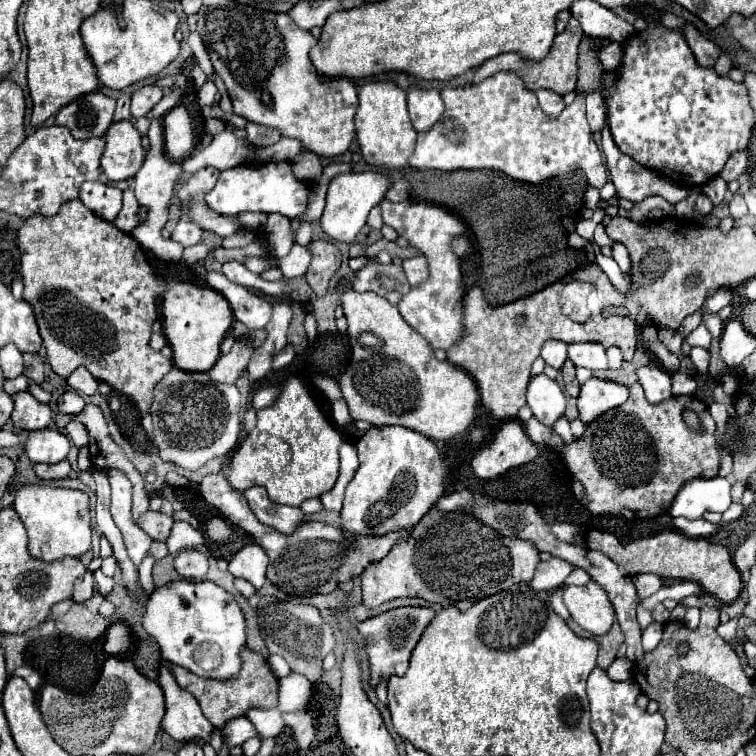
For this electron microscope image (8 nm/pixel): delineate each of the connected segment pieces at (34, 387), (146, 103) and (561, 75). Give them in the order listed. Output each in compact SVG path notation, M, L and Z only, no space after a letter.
M32 380L28 382L28 392L30 392L30 394L32 394L32 396L38 400L38 402L48 404L48 402L52 400L52 396L50 396L46 390L42 390L42 388L40 388L36 382L32 382Z
M148 84L132 92L132 116L140 118L144 116L152 106L156 106L162 100L162 88L156 84Z
M570 18L568 26L564 32L556 34L554 38L554 44L552 44L552 50L546 58L542 60L526 60L518 54L500 54L500 56L494 56L490 60L486 60L482 66L476 68L476 74L474 74L474 82L480 82L500 70L512 70L512 72L518 72L522 74L524 82L526 82L526 88L528 90L538 90L538 88L548 88L548 90L554 90L558 94L566 94L566 92L572 92L576 88L576 82L578 82L578 66L576 66L576 58L578 58L578 44L580 44L580 38L584 36L584 32L580 30L580 24L576 22L576 18Z

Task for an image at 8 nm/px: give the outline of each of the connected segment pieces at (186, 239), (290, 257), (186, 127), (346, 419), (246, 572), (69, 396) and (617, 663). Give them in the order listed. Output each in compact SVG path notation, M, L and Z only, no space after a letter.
M182 206L182 218L176 224L170 240L182 244L184 248L190 248L190 246L198 244L200 238L202 238L202 228L196 226L196 224L192 224L192 222L188 222L188 218L186 218L186 206Z
M293 245L289 254L279 259L278 267L286 279L303 276L312 261L312 256L306 247Z
M174 106L164 118L164 150L172 160L184 160L194 146L192 124L184 106Z
M344 399L331 403L332 416L337 426L344 426L352 422L352 418L348 412L348 407Z
M248 544L230 560L228 570L236 578L246 578L254 584L254 588L260 588L266 582L266 566L268 556L264 554L264 550L256 544Z
M74 390L62 392L62 394L58 396L58 400L56 400L58 410L64 412L64 414L78 414L78 412L84 408L84 404L86 404L84 398L82 398L78 392L74 392Z
M626 656L616 658L606 672L612 680L628 680L632 676L632 662Z

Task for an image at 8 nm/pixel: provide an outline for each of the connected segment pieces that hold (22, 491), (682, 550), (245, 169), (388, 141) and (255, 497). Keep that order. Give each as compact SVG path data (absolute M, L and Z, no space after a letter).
M24 484L16 490L14 510L26 526L28 550L34 558L42 558L44 562L54 562L64 556L80 558L90 548L90 496L86 492L44 484Z
M588 530L584 538L584 546L588 550L596 550L606 554L610 560L614 560L624 576L636 576L636 574L654 574L668 580L692 580L698 582L708 594L718 598L724 604L730 604L738 598L742 590L740 572L732 564L730 552L714 542L708 542L704 538L688 538L678 530L660 530L646 538L636 538L628 544L620 544L614 534L606 534L600 530Z
M268 162L264 166L236 166L220 172L214 190L206 196L206 204L218 214L236 216L240 212L276 212L288 218L302 216L308 208L310 184L298 180L292 172L290 162Z
M382 80L364 84L358 96L360 104L354 122L356 122L356 138L364 160L374 166L388 166L390 170L404 168L416 144L416 130L412 130L412 122L408 118L406 108L406 92L398 88L394 82Z
M262 486L246 488L242 494L246 496L256 518L266 526L276 528L282 534L292 534L292 530L296 530L296 526L306 520L304 512L300 508L274 504Z

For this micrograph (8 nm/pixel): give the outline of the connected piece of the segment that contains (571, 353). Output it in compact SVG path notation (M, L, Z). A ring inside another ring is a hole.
M598 342L568 344L568 360L574 366L584 366L590 370L606 370L608 368L604 346L600 346Z

